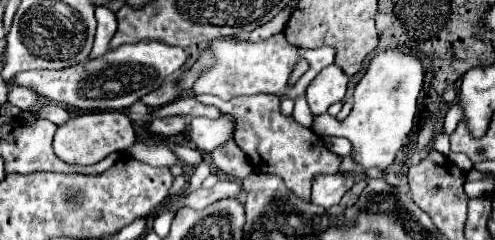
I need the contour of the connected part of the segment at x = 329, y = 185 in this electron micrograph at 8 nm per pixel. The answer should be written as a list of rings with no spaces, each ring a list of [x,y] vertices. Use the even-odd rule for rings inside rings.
[[[330,174],[330,176],[318,176],[312,184],[312,196],[310,202],[316,206],[336,206],[340,198],[352,188],[352,178],[342,176],[342,174]]]

